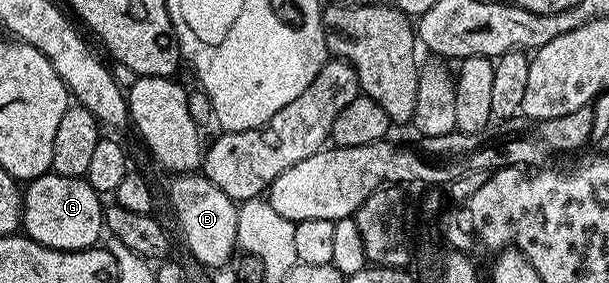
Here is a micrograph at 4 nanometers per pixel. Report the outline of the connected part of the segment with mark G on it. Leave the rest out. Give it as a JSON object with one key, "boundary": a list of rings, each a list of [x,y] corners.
{"boundary":[[[48,172],[42,177],[27,180],[22,191],[24,197],[24,218],[22,220],[23,234],[35,240],[36,243],[46,245],[55,251],[82,251],[95,246],[103,234],[104,203],[95,189],[86,179],[62,177],[56,172]]]}

